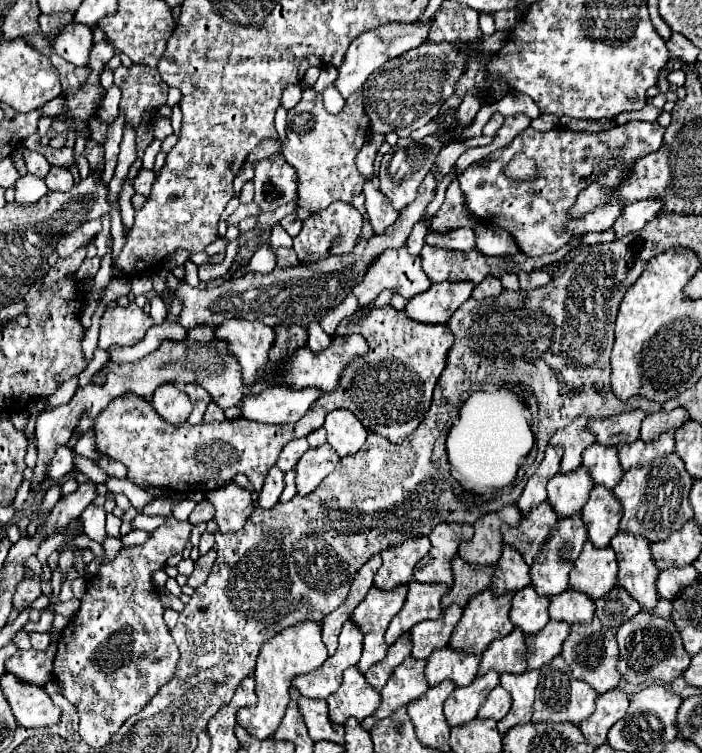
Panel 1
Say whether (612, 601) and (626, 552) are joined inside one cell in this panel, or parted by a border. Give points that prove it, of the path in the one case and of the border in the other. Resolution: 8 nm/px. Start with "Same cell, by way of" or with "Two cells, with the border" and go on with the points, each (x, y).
Two cells, with the border (618, 583), (621, 586), (623, 586), (623, 588), (625, 588), (625, 590), (627, 590), (627, 592), (642, 606), (642, 609)

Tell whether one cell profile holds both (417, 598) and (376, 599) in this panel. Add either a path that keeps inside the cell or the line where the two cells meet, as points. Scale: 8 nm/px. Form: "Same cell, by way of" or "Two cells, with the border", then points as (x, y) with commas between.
Two cells, with the border (388, 645), (386, 645), (385, 640), (387, 628), (395, 614), (403, 608), (409, 591), (409, 583)

